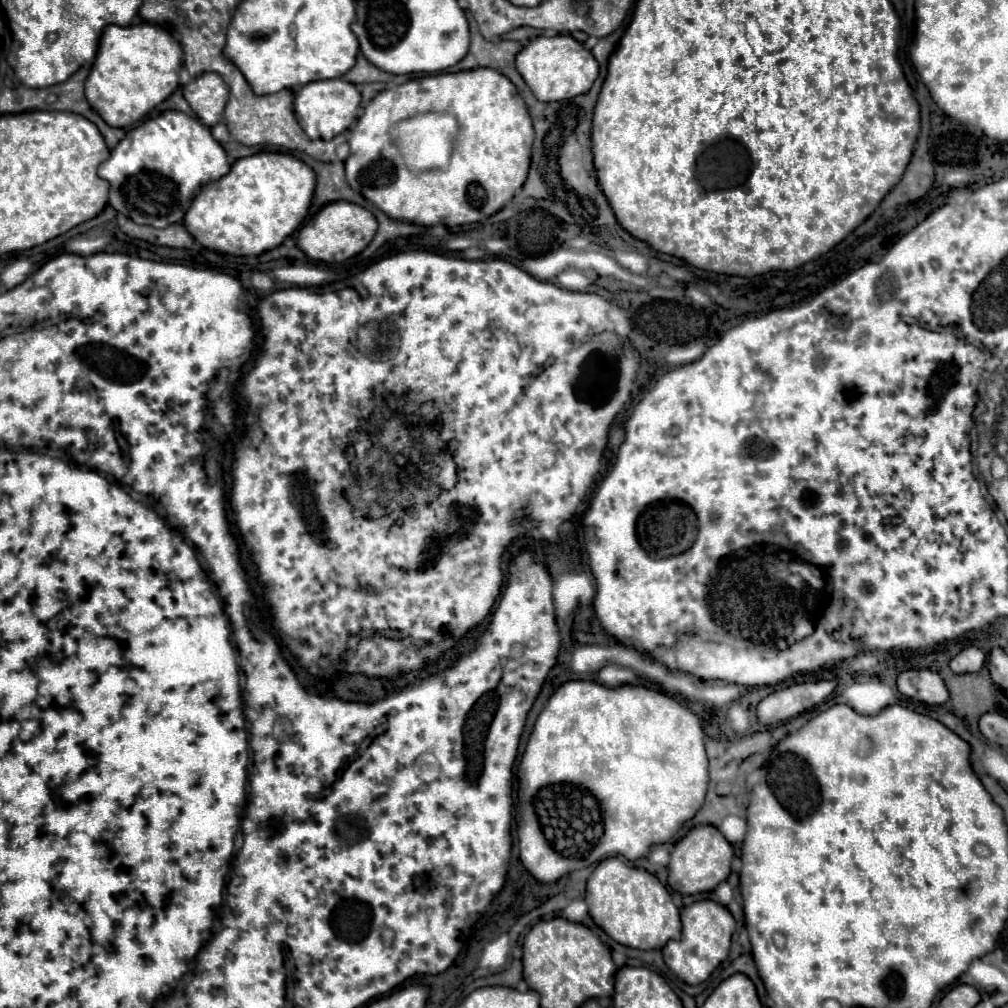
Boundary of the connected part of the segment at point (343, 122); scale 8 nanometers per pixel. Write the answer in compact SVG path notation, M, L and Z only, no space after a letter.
M324 79L324 81L312 81L298 89L294 111L300 127L306 131L310 139L332 139L338 133L346 131L350 123L356 119L356 111L360 107L360 93L358 89L344 81L344 79Z

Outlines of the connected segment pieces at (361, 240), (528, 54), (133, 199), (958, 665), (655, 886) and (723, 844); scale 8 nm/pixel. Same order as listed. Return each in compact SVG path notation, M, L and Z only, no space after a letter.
M334 201L324 205L324 209L298 231L298 247L306 253L306 257L314 261L342 263L368 247L376 233L376 227L376 217L364 207L350 201Z
M542 35L542 37L532 39L516 55L516 69L538 101L572 99L576 95L590 91L592 83L598 77L598 61L572 35L554 35L554 37Z
M164 111L162 115L152 117L128 131L122 143L118 143L118 147L112 149L110 157L100 165L98 175L110 183L110 205L118 213L124 213L140 225L152 225L162 229L170 223L180 223L184 211L188 209L190 201L198 195L198 191L206 183L224 177L228 169L228 155L222 149L222 145L212 137L206 125L182 111Z
M966 647L952 661L950 669L954 673L978 673L986 665L986 655L978 647Z
M608 857L594 869L592 881L588 877L584 899L588 903L590 917L594 919L594 923L598 927L602 927L620 945L648 951L648 949L662 949L670 939L678 939L680 913L678 913L678 907L674 905L670 893L666 891L666 887L652 873L636 869L636 867L628 867L618 857Z
M698 825L686 837L682 837L672 851L668 865L668 885L682 895L696 895L716 889L730 875L730 861L734 857L732 845L712 825Z

